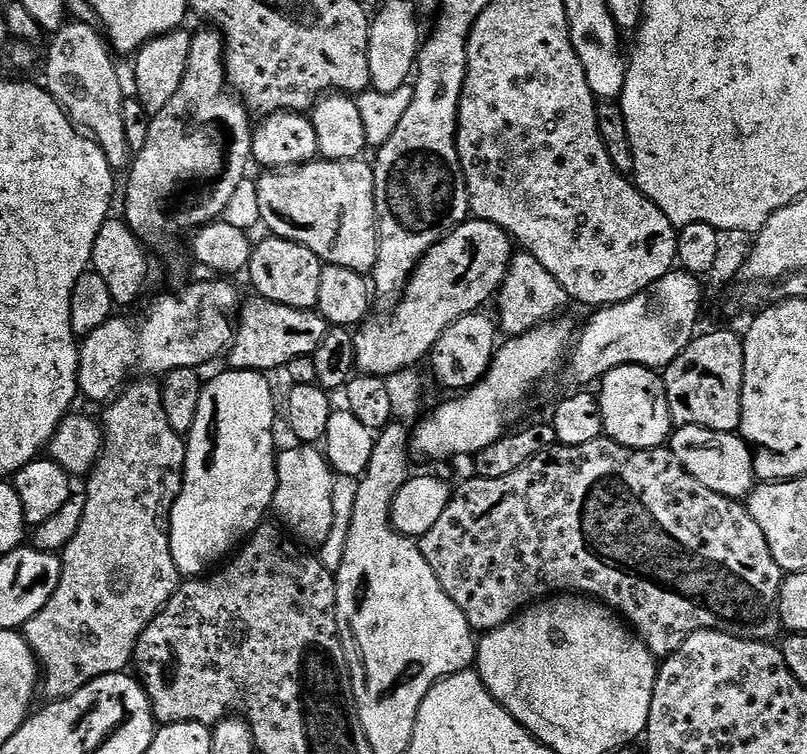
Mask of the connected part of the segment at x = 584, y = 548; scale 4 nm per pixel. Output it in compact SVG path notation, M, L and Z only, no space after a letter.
M607 438L582 442L582 446L560 444L555 448L547 448L545 452L526 462L526 466L518 466L518 470L502 478L471 479L453 491L452 500L446 510L442 510L438 522L434 522L434 526L430 526L430 530L426 530L426 534L419 537L418 543L422 558L426 558L426 562L430 562L430 570L434 570L434 578L438 578L450 602L454 602L454 606L458 606L458 610L466 614L466 622L473 633L483 634L494 630L512 619L517 612L524 611L529 604L535 604L545 598L557 594L583 594L607 604L617 616L627 621L632 631L640 637L640 641L657 658L667 658L674 650L678 650L678 646L682 646L682 642L691 632L698 632L702 628L769 642L775 641L776 635L781 635L778 601L782 573L778 562L774 562L774 554L770 554L770 546L758 522L750 518L747 507L710 490L710 486L702 486L702 482L698 482L698 478L691 476L678 462L671 447L624 448L618 442Z

